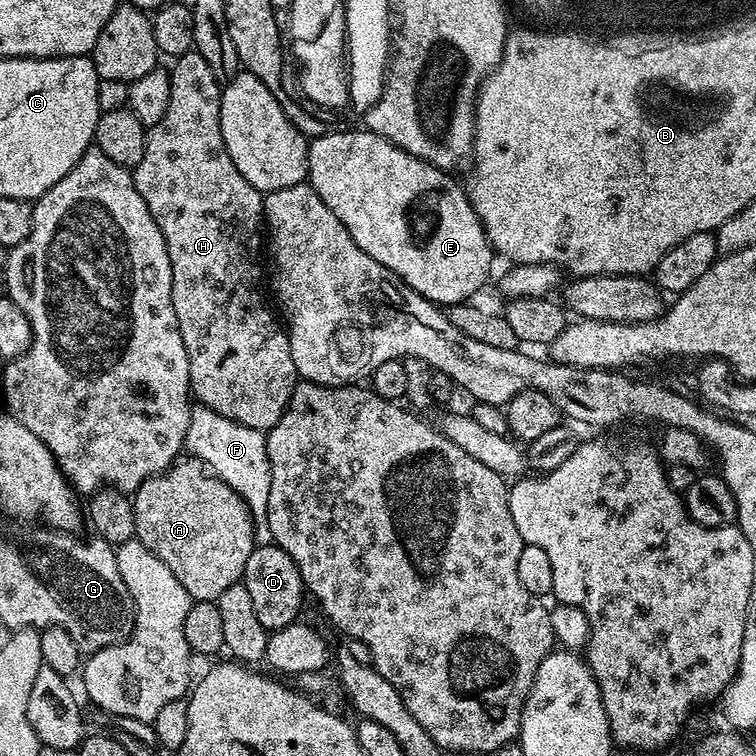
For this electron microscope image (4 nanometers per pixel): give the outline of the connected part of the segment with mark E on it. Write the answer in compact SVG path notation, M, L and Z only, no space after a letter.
M329 130L323 136L315 137L308 145L308 180L312 189L318 194L318 198L322 198L322 202L326 202L326 206L330 206L330 210L334 210L334 218L338 218L338 222L342 222L342 226L346 226L350 238L354 238L354 242L358 242L358 246L362 250L366 250L366 254L370 254L370 258L374 258L374 262L382 262L382 266L389 268L399 280L410 285L417 294L425 296L433 304L441 306L471 301L472 295L488 280L488 271L492 268L494 249L492 243L488 241L484 227L480 224L480 219L476 217L476 211L472 209L472 203L468 200L467 191L462 187L461 181L459 184L452 177L455 175L449 174L445 169L435 168L430 162L394 146L378 134L367 130L359 130L360 132L336 131L340 130Z

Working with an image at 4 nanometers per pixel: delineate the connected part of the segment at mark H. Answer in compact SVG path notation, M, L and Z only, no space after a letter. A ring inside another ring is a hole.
M193 50L175 57L171 64L170 106L166 106L166 114L162 114L160 121L147 129L146 150L142 162L134 169L136 189L142 194L154 222L158 222L162 238L166 238L174 314L188 355L191 395L203 407L242 426L267 430L288 409L298 377L285 325L279 315L272 313L264 297L266 280L260 269L264 196L238 174L238 166L234 166L226 150L220 125L222 82L210 70L206 58Z

